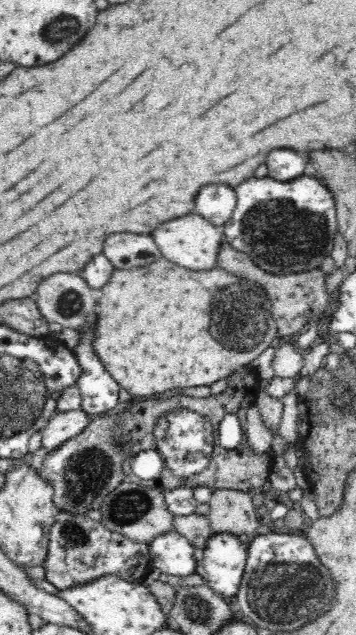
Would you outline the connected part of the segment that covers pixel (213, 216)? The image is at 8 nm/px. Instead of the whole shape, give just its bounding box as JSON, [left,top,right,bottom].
[196,185,237,225]

